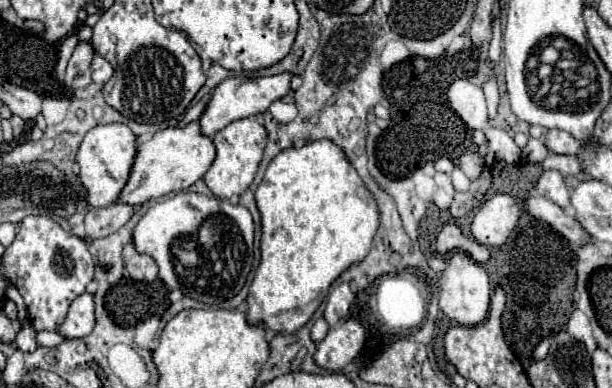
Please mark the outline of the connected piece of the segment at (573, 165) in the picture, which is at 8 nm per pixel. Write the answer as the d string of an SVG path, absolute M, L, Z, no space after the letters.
M551 153L541 165L543 165L543 169L559 169L565 177L567 175L579 175L583 171L583 165L581 165L579 157L575 157L575 155L555 155L555 153Z

